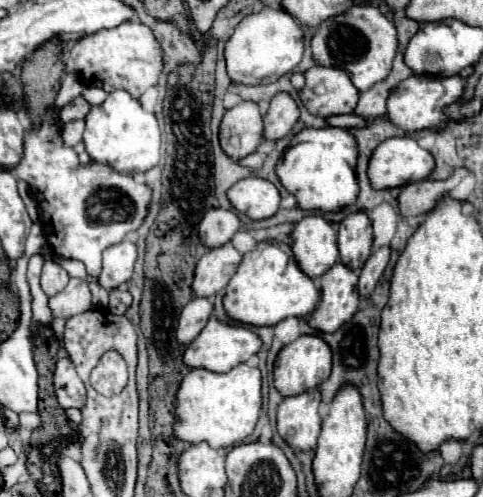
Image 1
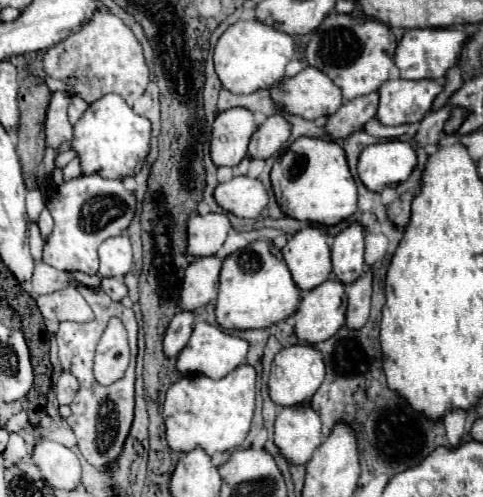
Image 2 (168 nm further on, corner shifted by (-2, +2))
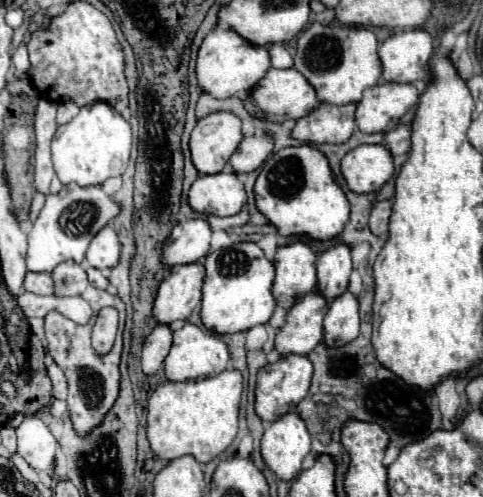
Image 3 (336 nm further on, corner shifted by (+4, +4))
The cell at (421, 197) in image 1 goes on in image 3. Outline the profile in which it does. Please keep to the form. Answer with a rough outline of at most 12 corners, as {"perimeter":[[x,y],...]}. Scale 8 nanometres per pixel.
{"perimeter":[[391,201],[373,205],[369,227],[373,235],[387,233]]}

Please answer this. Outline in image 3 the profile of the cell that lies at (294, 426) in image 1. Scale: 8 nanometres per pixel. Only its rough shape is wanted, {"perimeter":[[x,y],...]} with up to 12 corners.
{"perimeter":[[291,411],[261,439],[277,479],[293,481],[311,449],[303,419]]}

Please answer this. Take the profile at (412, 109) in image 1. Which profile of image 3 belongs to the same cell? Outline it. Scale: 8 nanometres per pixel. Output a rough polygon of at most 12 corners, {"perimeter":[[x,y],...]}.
{"perimeter":[[413,83],[365,89],[355,123],[363,133],[383,133],[417,105]]}

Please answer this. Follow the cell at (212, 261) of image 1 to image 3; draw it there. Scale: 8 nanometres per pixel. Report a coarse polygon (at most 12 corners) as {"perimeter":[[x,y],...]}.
{"perimeter":[[179,265],[159,285],[153,317],[187,319],[201,305],[205,267]]}

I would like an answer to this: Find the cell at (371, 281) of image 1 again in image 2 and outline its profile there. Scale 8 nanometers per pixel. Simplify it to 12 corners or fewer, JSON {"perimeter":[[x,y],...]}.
{"perimeter":[[371,269],[345,287],[345,325],[361,329],[369,317]]}

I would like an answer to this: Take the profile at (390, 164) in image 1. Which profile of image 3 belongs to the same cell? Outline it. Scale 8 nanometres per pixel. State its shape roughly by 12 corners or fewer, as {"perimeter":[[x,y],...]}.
{"perimeter":[[359,145],[341,159],[355,193],[379,191],[393,171],[383,145]]}

